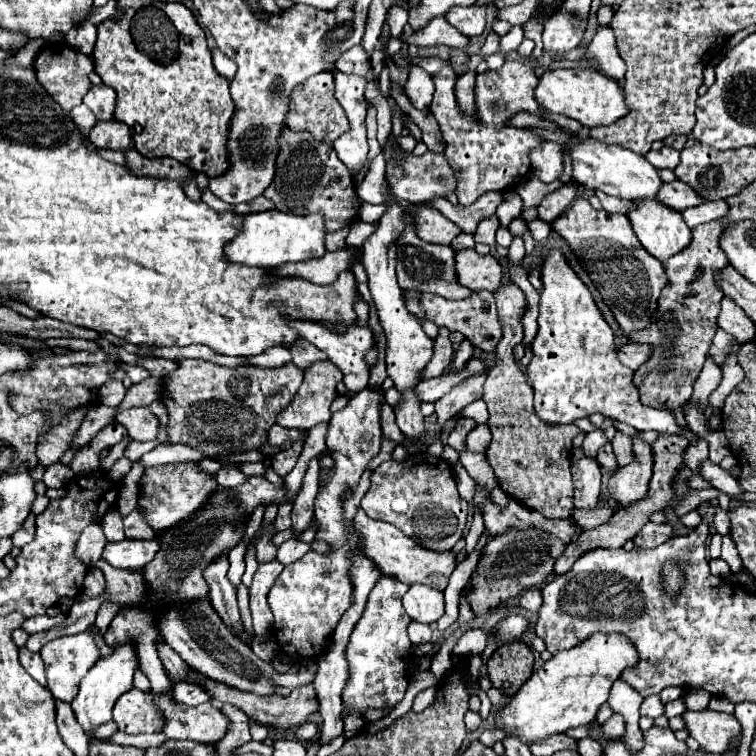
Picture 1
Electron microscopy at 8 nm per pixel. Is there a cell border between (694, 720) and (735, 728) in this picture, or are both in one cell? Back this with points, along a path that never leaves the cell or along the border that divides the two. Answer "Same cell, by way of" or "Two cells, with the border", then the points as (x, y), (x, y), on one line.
Same cell, by way of (715, 721)

